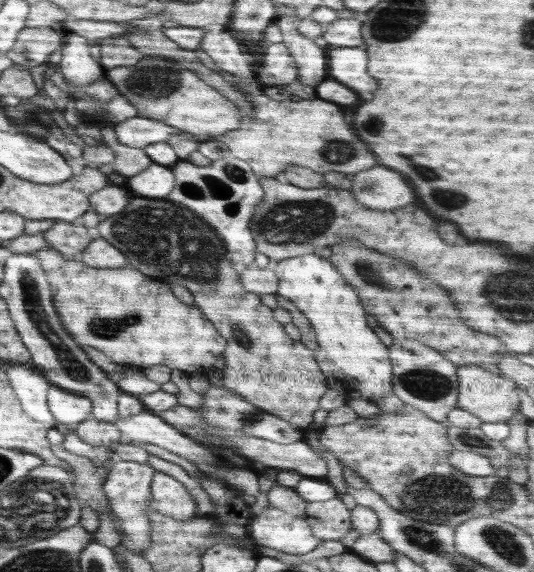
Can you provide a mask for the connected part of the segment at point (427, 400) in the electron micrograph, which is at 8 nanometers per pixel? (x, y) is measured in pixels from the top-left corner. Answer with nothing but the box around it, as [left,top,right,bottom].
[388,339,458,423]

